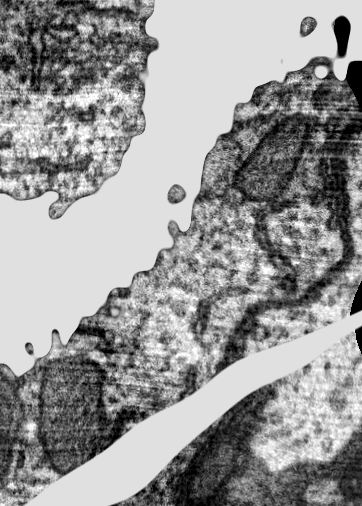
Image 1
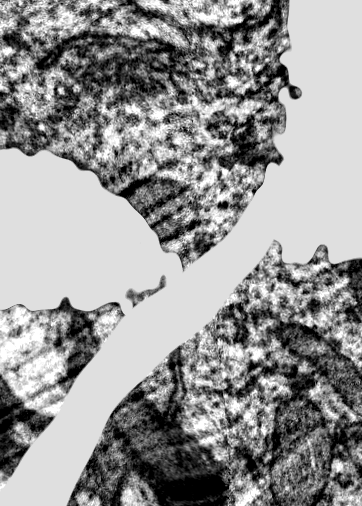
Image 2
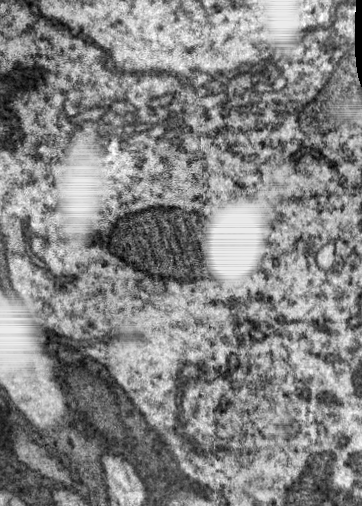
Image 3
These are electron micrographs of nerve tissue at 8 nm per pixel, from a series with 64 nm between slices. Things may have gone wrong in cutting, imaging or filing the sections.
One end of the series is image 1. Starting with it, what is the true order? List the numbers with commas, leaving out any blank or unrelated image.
1, 2, 3

